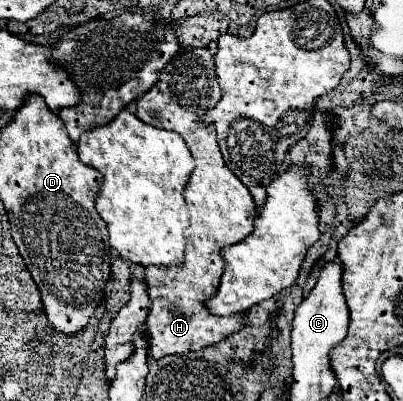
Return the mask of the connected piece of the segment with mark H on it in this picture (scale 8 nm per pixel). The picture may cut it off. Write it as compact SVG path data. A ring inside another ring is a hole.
M209 49L179 51L161 71L159 81L137 101L137 117L157 129L179 133L197 163L189 185L185 187L185 201L191 211L191 225L187 229L185 265L181 267L147 267L145 283L149 287L149 321L145 321L153 359L167 357L169 353L201 351L209 345L243 329L243 313L219 317L209 313L205 301L217 293L223 275L221 249L235 245L253 233L253 219L259 209L245 189L245 185L225 165L213 127L201 127L199 117L205 109L217 105L221 87L215 77L215 61Z

